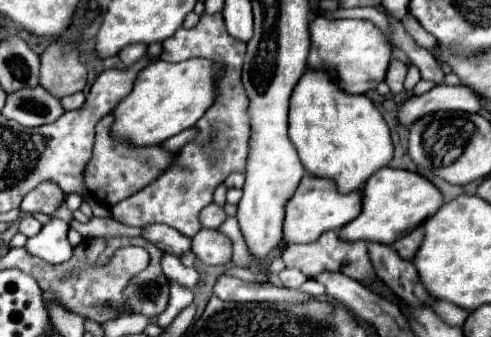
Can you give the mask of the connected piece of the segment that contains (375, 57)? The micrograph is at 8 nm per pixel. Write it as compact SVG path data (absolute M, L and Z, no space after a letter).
M319 16L311 20L309 34L311 54L307 58L307 66L327 70L345 92L367 94L385 80L389 62L393 58L391 44L371 20L327 20Z

